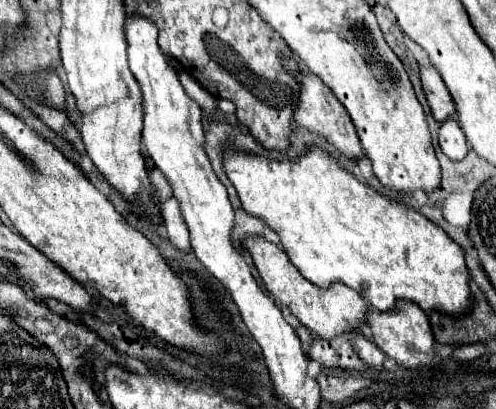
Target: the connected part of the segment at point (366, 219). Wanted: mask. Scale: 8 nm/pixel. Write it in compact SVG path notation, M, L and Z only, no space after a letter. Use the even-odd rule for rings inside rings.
M228 139L222 143L222 165L238 191L244 211L264 221L278 235L280 247L290 263L314 285L328 287L342 281L350 289L356 289L362 299L368 299L378 311L392 309L398 299L412 301L424 311L438 309L444 313L464 313L472 303L472 291L468 287L470 273L464 265L462 247L416 209L380 195L374 187L356 179L348 169L340 167L328 151L306 147L298 159L280 161L240 151L234 141Z

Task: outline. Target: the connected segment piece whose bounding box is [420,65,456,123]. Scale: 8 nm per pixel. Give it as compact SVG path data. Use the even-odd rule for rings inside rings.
M420 65L420 81L422 81L422 89L424 89L424 95L428 99L434 119L440 123L444 121L444 117L456 117L454 101L440 73L432 65Z

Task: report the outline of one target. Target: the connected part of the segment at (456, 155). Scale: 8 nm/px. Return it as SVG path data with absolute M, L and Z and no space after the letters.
M448 119L448 121L440 123L438 141L440 141L442 153L448 155L452 161L460 161L460 159L464 159L466 153L468 153L466 137L464 137L460 125L458 125L454 119Z

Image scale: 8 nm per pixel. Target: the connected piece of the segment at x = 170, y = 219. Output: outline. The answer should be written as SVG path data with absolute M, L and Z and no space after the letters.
M170 197L168 201L162 203L162 213L164 213L164 223L168 229L168 241L178 247L182 253L190 251L190 237L188 237L188 227L184 223L184 217L180 213L180 205L176 197Z

